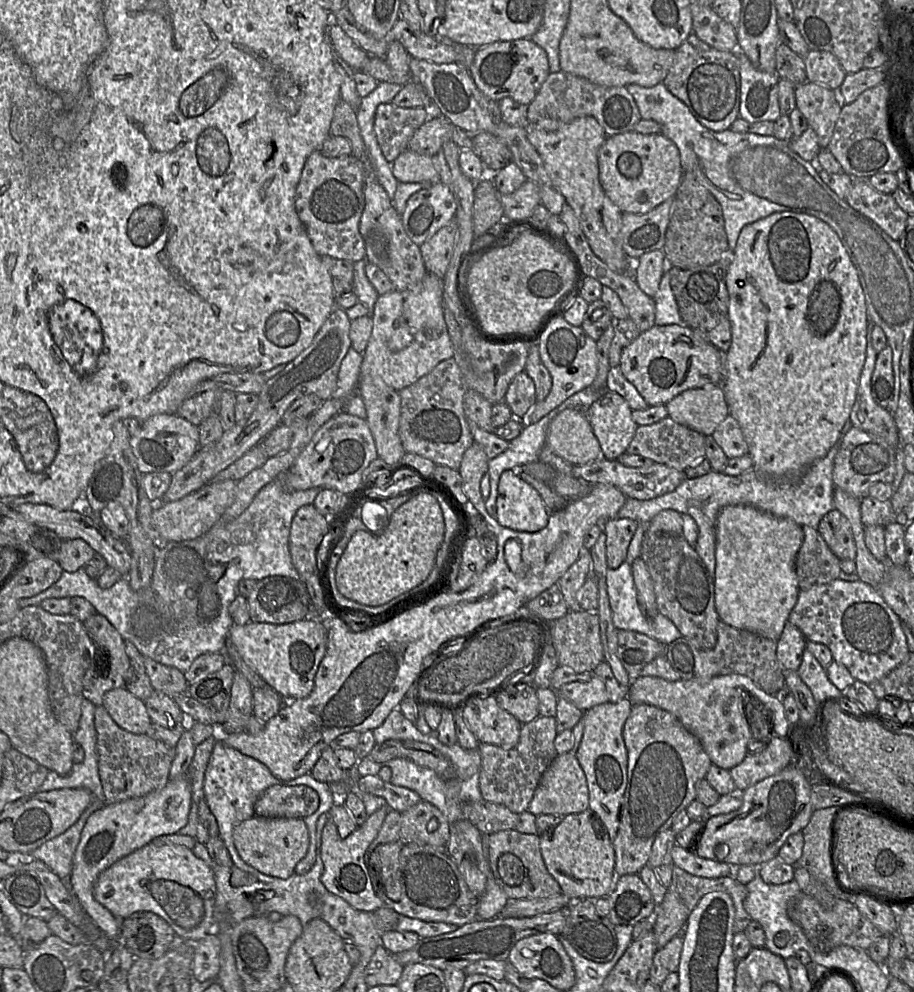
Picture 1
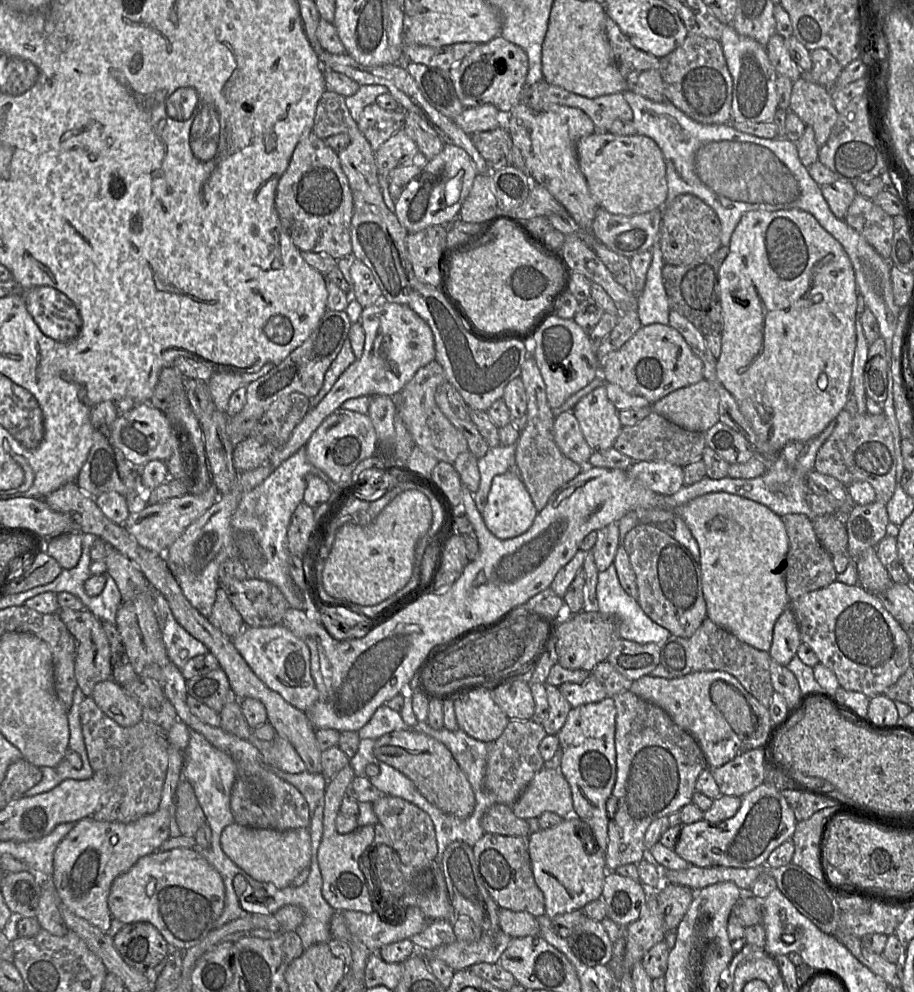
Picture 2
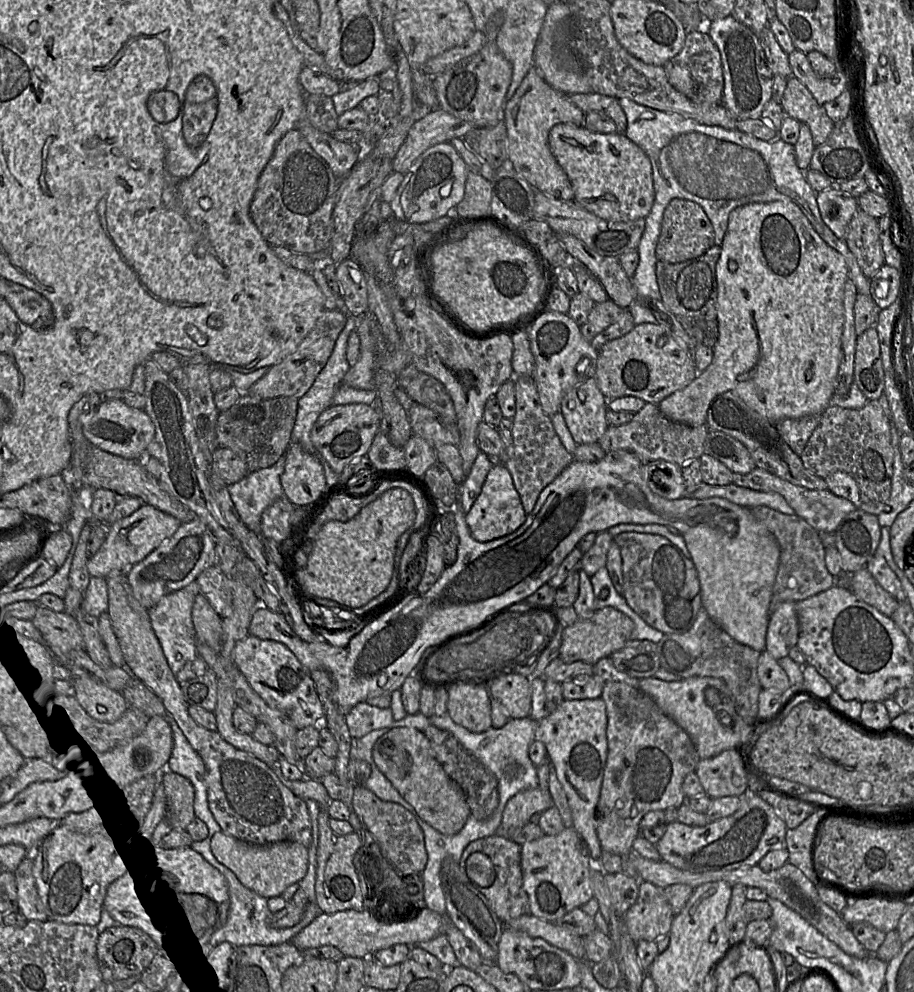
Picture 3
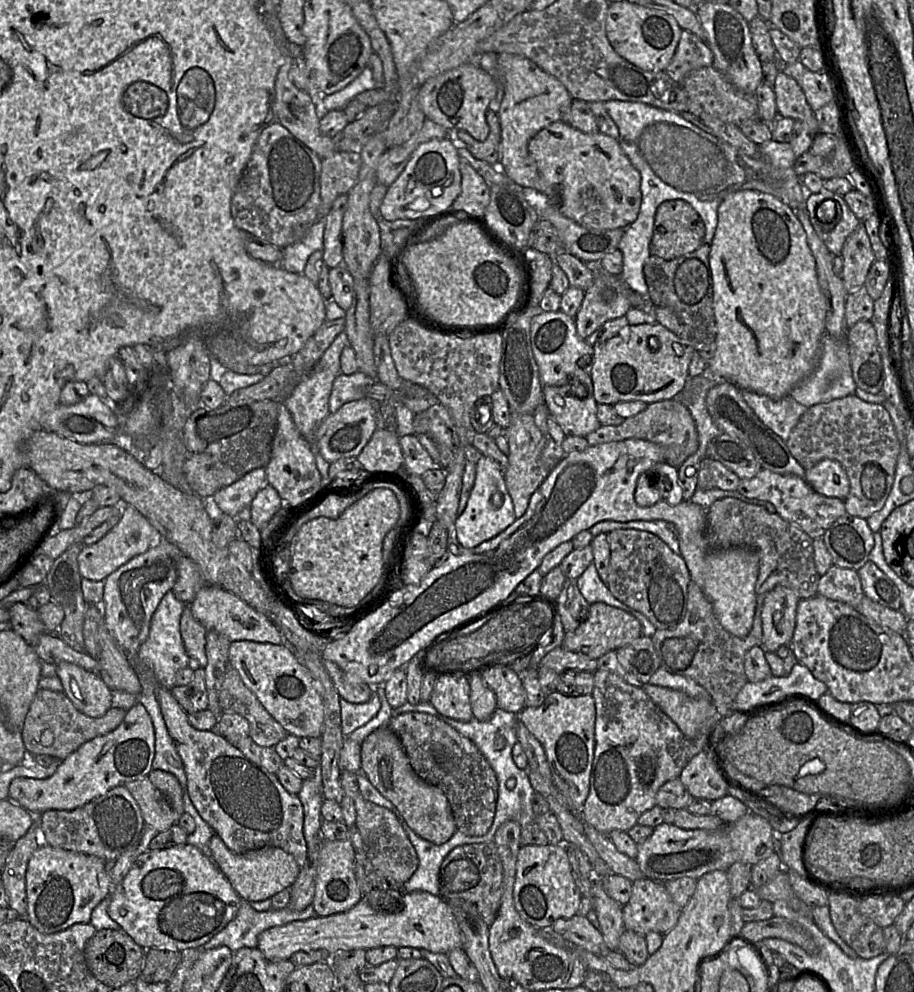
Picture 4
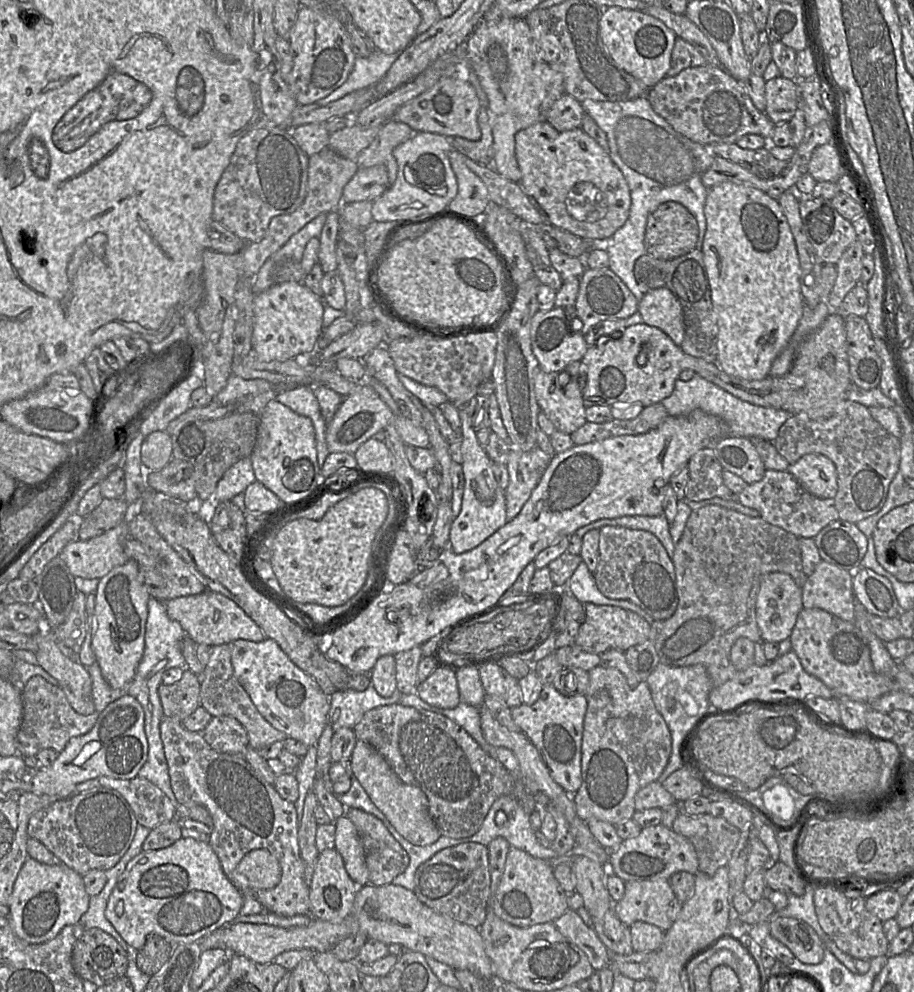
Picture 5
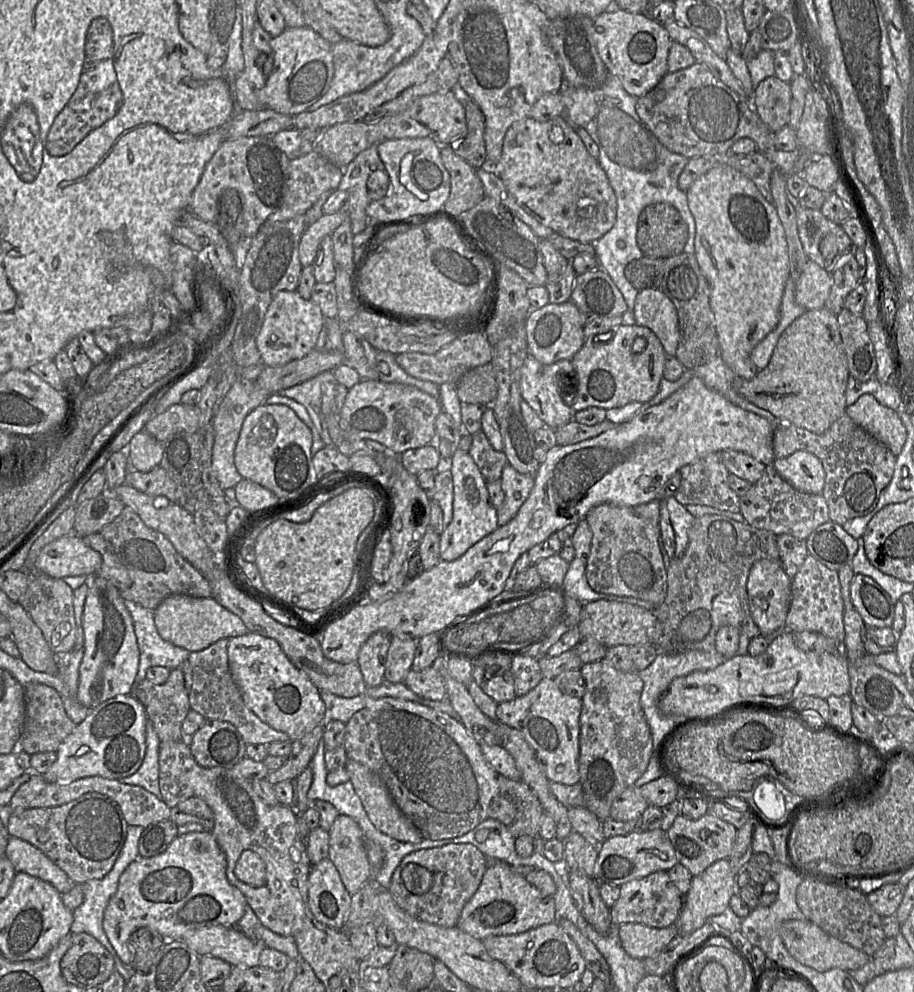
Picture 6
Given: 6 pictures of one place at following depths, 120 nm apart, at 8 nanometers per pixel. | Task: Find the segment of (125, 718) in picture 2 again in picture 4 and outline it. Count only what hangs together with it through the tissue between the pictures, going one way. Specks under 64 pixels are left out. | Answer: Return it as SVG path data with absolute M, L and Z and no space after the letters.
M61 662L56 665L56 675L63 685L65 695L84 715L101 717L112 707L112 690L96 672Z

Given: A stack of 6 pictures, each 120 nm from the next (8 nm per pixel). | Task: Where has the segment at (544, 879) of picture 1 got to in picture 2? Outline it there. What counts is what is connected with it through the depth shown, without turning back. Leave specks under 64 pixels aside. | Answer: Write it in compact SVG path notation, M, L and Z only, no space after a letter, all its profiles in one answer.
M485 832L474 844L473 853L481 883L500 908L525 911L534 917L545 914L544 895L537 886L529 856L529 837Z

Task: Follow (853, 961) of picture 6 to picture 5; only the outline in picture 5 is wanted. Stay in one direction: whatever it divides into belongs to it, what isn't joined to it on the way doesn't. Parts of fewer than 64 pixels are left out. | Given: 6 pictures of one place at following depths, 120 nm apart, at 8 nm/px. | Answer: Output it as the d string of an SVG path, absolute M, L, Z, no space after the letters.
M777 917L769 924L770 934L784 944L804 964L819 964L825 945L806 922L792 917Z

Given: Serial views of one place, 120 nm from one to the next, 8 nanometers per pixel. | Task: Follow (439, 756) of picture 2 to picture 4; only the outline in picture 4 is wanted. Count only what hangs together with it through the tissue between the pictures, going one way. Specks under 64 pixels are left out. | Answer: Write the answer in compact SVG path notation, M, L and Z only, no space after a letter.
M388 727L372 732L362 742L360 773L366 775L421 838L434 844L443 844L457 831L447 797L439 788L425 782L415 773L398 736Z

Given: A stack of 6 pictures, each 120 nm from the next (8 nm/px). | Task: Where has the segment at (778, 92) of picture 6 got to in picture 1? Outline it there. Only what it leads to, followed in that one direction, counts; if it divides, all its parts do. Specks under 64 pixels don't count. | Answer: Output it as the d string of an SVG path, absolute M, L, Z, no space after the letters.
M806 81L795 88L796 109L804 115L808 125L816 132L820 147L826 149L832 138L841 108L847 104L842 103L838 97L838 90L831 90L820 84Z

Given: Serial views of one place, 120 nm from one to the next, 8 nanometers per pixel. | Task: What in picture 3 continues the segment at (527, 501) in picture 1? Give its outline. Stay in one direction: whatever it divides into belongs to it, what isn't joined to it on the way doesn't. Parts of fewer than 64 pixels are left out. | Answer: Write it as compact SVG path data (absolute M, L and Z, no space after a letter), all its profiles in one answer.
M501 462L495 463L487 474L479 496L465 516L471 536L478 542L489 542L507 536L515 532L526 517L509 470Z

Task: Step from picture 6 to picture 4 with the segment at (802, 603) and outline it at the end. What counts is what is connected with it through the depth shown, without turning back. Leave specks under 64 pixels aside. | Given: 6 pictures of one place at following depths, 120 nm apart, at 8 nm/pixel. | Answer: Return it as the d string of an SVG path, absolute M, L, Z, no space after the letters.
M832 565L821 575L817 595L857 608L864 597L860 577L853 569Z

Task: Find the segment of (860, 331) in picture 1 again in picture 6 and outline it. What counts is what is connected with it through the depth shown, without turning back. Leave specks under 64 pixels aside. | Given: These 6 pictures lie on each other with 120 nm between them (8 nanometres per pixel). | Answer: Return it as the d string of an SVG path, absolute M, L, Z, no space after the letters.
M722 163L697 178L686 191L687 203L695 222L694 255L705 278L710 284L710 304L714 315L714 325L719 344L719 356L737 377L753 378L759 369L751 359L755 346L763 340L778 324L786 282L789 278L789 257L787 242L782 224L771 201L766 200L755 184L740 171L727 163Z

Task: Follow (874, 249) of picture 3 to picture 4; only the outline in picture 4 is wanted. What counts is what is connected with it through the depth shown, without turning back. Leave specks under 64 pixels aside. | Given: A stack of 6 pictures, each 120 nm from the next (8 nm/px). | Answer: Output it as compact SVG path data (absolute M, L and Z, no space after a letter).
M862 222L846 238L840 256L843 262L840 277L847 292L862 287L871 265L876 261Z

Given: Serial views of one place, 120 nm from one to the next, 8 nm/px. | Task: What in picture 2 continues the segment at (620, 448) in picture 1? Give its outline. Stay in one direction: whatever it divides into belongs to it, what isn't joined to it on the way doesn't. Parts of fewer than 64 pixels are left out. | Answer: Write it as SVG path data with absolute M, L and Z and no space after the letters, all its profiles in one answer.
M600 386L581 398L572 410L577 418L585 440L593 451L601 451L613 447L623 428L618 413L607 396L605 386Z

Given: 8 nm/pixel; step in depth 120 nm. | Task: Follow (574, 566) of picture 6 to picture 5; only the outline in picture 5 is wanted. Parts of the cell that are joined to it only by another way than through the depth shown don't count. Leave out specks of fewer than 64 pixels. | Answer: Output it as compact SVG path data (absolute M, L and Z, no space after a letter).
M583 561L570 577L565 590L569 591L583 604L594 603L597 605L618 606L635 612L649 624L653 622L652 617L646 611L631 601L625 599L612 599L603 595L596 585L593 574Z

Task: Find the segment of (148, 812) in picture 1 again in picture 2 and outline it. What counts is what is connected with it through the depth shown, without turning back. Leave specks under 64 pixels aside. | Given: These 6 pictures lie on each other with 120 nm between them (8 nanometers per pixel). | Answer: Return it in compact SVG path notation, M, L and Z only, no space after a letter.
M158 809L130 823L97 821L92 816L76 822L71 831L58 844L53 857L51 880L61 902L74 914L106 933L112 919L107 903L112 882L128 871L141 857L157 851L158 847L170 838L170 821L170 809Z

